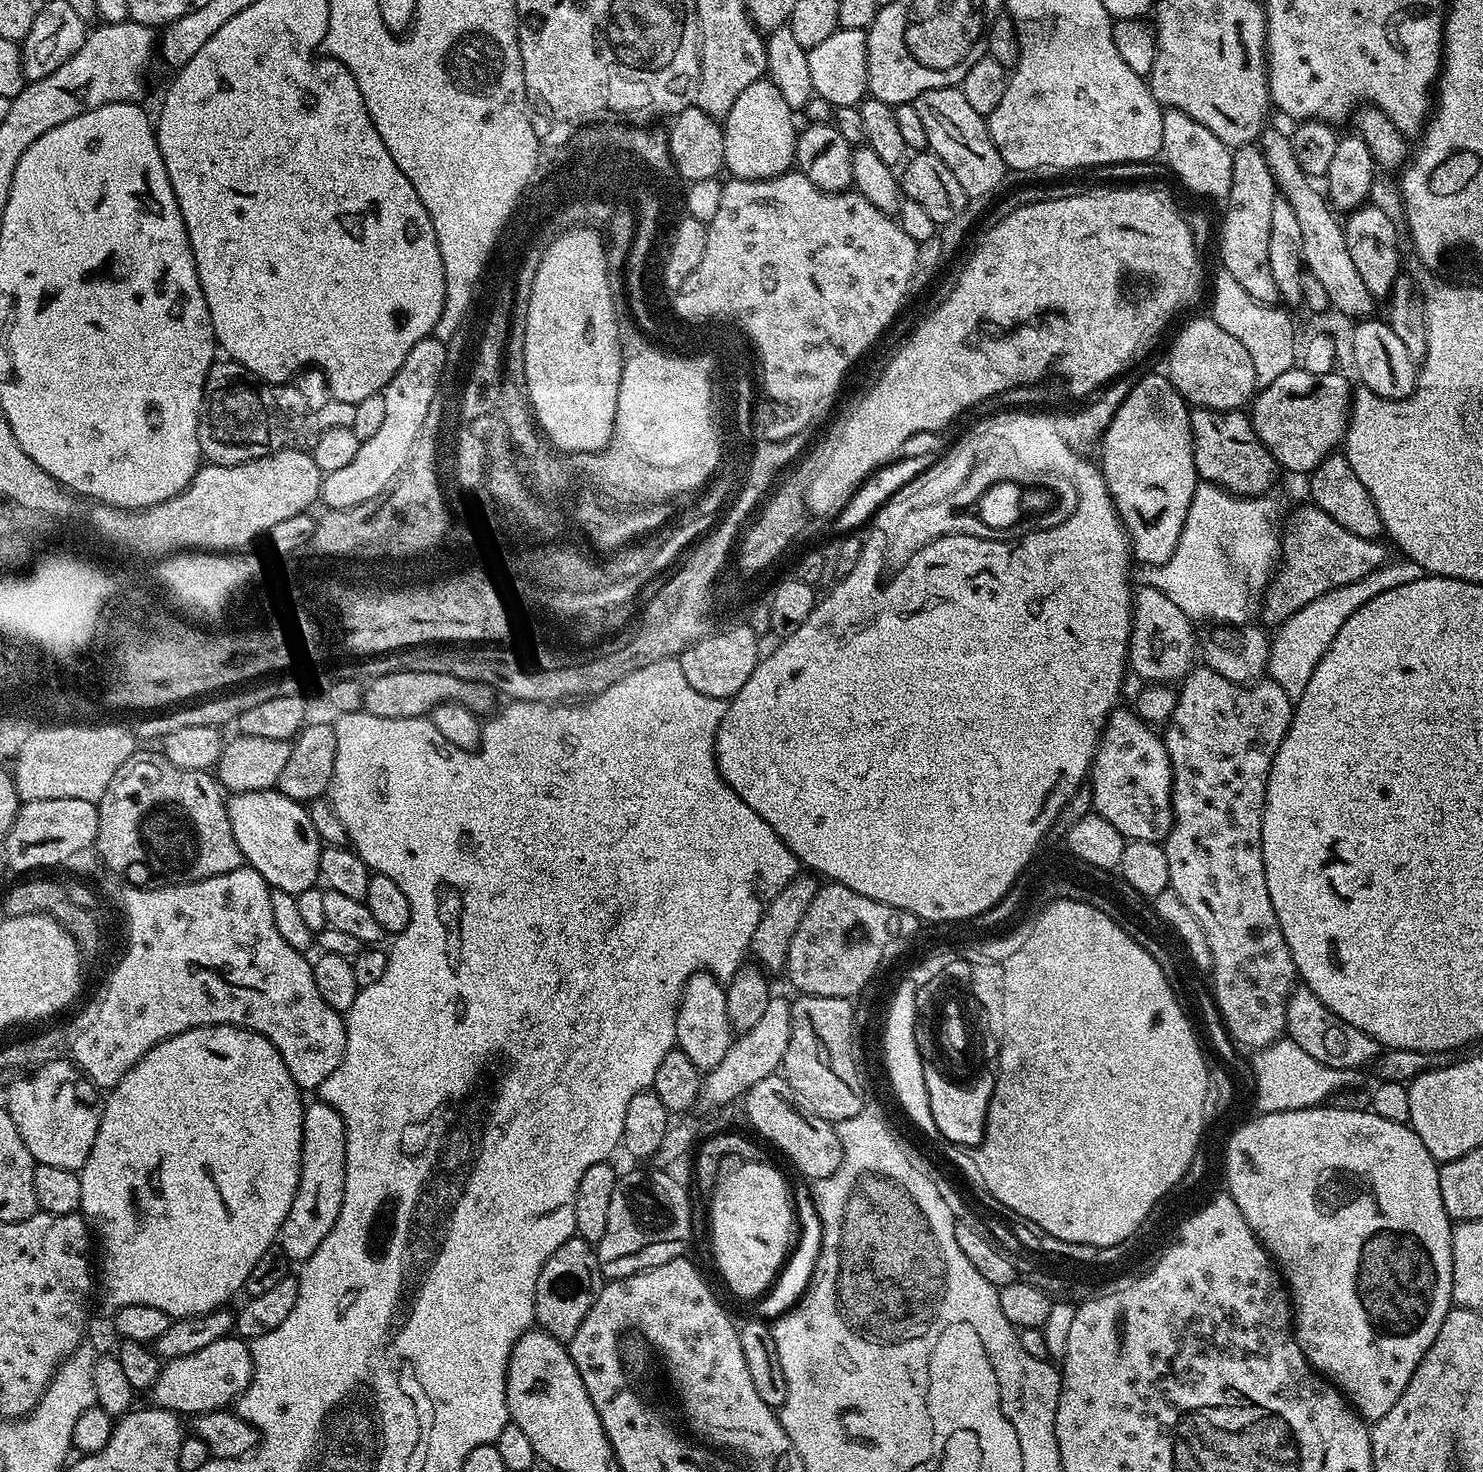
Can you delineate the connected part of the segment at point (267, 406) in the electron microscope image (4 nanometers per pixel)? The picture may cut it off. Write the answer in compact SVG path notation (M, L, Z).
M220 358L209 368L200 413L200 455L207 463L234 466L268 456L281 447L282 425L276 414L276 394L241 364Z

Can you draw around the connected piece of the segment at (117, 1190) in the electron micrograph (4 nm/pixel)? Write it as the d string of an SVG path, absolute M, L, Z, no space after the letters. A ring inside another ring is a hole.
M207 1024L201 1028L191 1028L182 1034L163 1040L154 1046L129 1072L116 1083L116 1087L107 1093L102 1104L100 1129L94 1138L90 1158L79 1169L81 1200L78 1208L90 1221L91 1227L100 1231L100 1240L104 1243L104 1256L112 1263L112 1268L104 1272L108 1284L112 1287L112 1296L119 1302L154 1306L170 1318L205 1316L208 1312L223 1309L224 1304L237 1291L243 1289L250 1270L254 1270L258 1258L266 1254L277 1243L278 1238L272 1228L280 1228L280 1212L224 1212L224 1196L232 1196L232 1188L224 1188L224 1180L240 1180L240 1164L248 1164L248 1148L256 1148L256 1140L272 1140L270 1134L258 1132L256 1110L262 1106L264 1086L262 1073L269 1071L268 1060L277 1059L276 1048L261 1032L250 1028L239 1028L236 1024ZM151 1160L161 1160L169 1164L165 1172L148 1172L152 1168Z

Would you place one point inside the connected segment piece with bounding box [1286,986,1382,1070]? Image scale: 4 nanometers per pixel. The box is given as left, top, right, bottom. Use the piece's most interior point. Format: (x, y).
(1324, 1035)

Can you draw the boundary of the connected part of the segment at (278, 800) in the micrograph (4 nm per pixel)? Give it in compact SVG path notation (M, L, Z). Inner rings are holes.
M265 790L233 795L227 801L227 806L230 826L234 830L234 838L242 850L247 867L257 872L268 883L269 889L288 892L295 897L302 890L317 887L321 879L320 864L312 864L312 856L320 856L322 843L318 831L314 830L308 809L301 801L286 798L278 790Z

